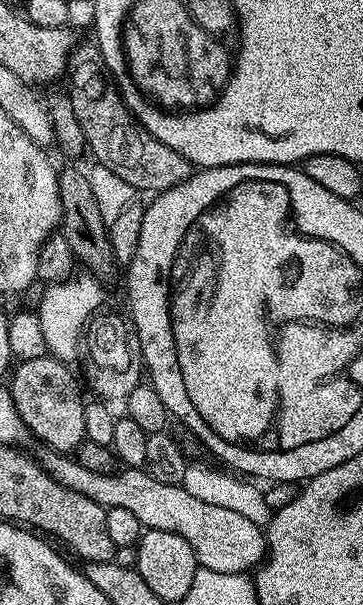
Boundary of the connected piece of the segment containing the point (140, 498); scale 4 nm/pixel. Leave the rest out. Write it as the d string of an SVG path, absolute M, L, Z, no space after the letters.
M46 447L43 450L40 464L52 479L106 509L124 507L127 511L132 511L132 515L140 519L143 530L172 531L172 535L180 535L180 539L185 539L188 547L192 547L201 568L220 571L224 575L249 574L255 567L263 564L268 552L263 526L252 523L239 512L204 503L203 500L188 495L183 485L160 483L160 479L147 473L145 468L123 468L113 473L88 471L88 467L81 465L73 456L65 457L62 454L65 452L57 448Z

